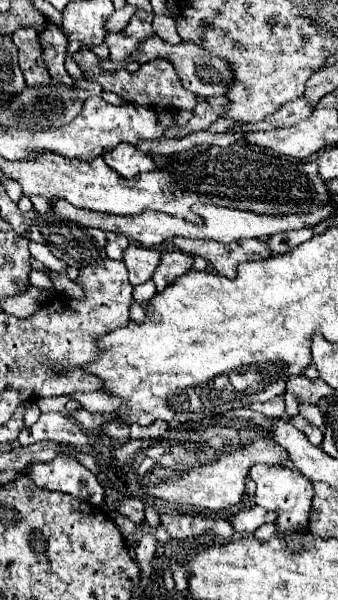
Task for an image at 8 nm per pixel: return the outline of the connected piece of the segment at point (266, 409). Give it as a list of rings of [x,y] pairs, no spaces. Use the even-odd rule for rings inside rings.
[[[276,396],[272,398],[270,402],[254,402],[250,406],[252,410],[264,414],[264,416],[278,416],[278,418],[286,418],[286,412],[284,412],[284,398],[282,396]]]

